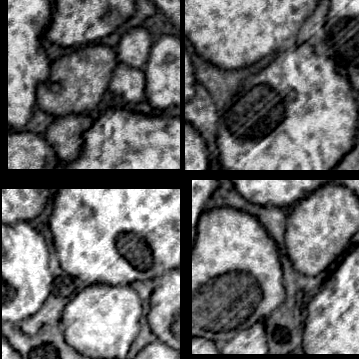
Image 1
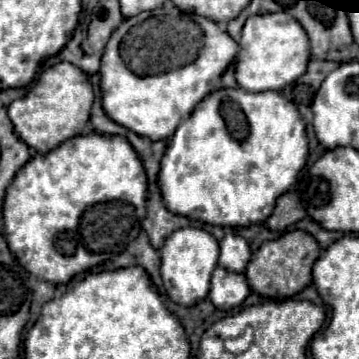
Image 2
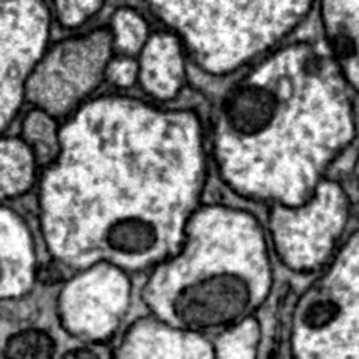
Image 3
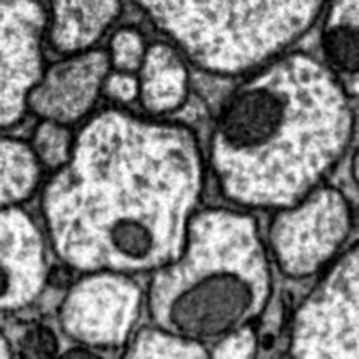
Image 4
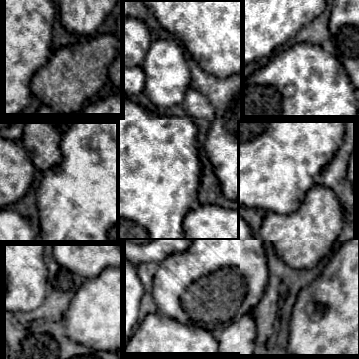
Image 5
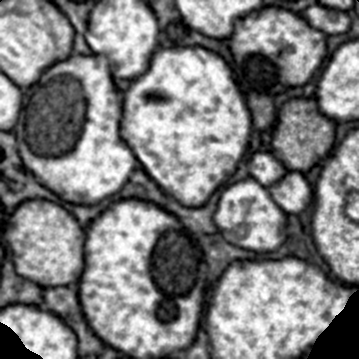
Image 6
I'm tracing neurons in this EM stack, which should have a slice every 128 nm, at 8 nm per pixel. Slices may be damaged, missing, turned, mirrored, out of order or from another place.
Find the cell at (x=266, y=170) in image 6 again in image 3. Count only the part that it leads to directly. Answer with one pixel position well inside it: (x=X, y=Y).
(x=122, y=72)

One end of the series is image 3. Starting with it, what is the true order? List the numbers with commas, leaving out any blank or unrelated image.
3, 5, 4, 1, 2, 6

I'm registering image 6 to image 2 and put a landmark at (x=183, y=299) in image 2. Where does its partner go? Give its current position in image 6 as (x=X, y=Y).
(x=280, y=243)

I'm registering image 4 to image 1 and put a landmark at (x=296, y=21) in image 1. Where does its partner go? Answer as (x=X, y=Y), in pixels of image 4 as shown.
(x=291, y=31)

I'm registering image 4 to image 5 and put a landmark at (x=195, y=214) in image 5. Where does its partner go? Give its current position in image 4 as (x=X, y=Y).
(x=198, y=216)

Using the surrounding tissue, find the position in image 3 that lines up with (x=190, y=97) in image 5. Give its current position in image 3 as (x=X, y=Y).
(x=185, y=96)

